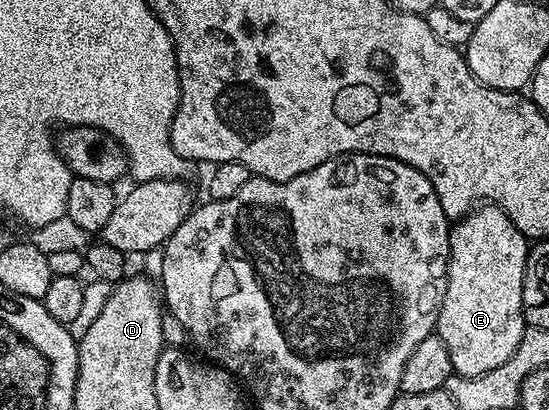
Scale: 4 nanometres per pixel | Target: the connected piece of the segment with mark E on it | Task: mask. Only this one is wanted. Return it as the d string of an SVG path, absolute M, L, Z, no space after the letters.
M488 202L474 207L464 218L456 221L456 223L450 227L449 281L447 282L447 294L443 298L441 312L437 315L435 334L439 338L443 338L443 346L451 358L451 366L456 375L478 376L479 374L487 374L487 370L495 370L495 366L503 366L503 362L507 362L507 358L511 358L511 354L515 354L515 350L519 346L519 342L523 338L523 334L527 327L525 315L523 314L523 274L525 273L525 267L527 266L529 246L530 241L515 226L515 222L511 222L511 218L507 218L507 214L504 210L498 208L495 204L490 204Z

